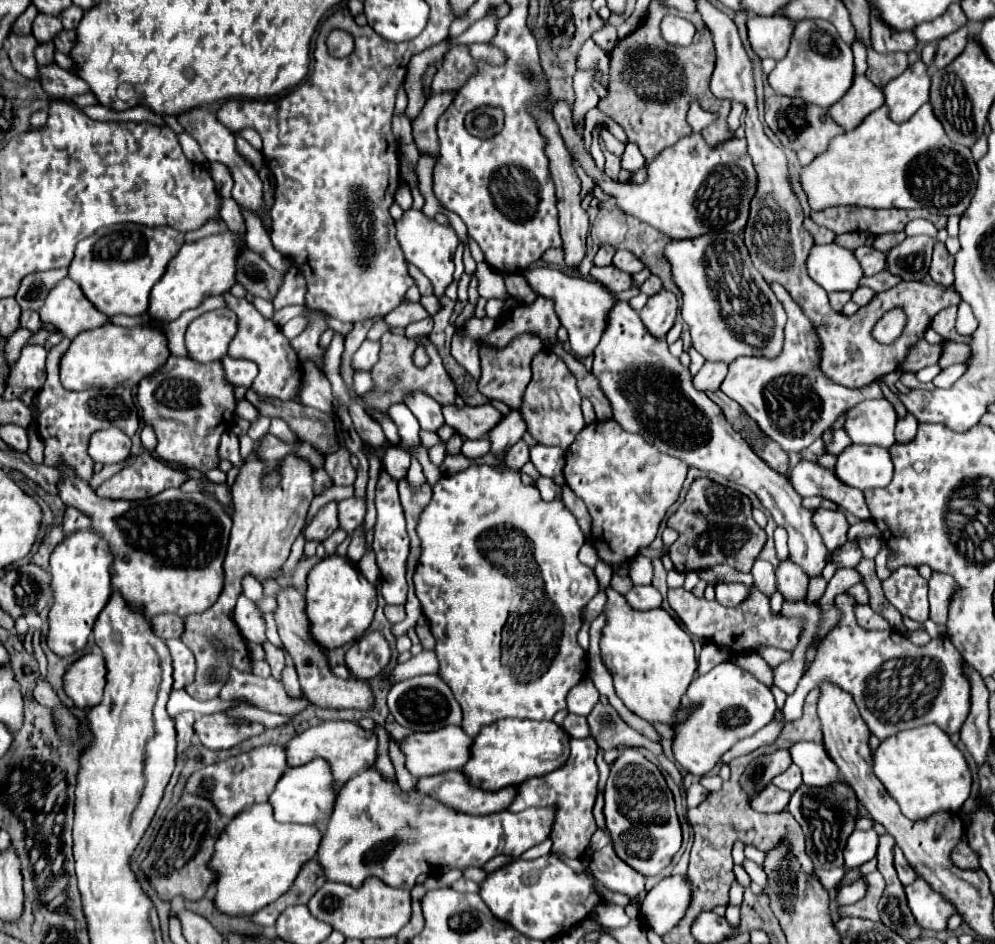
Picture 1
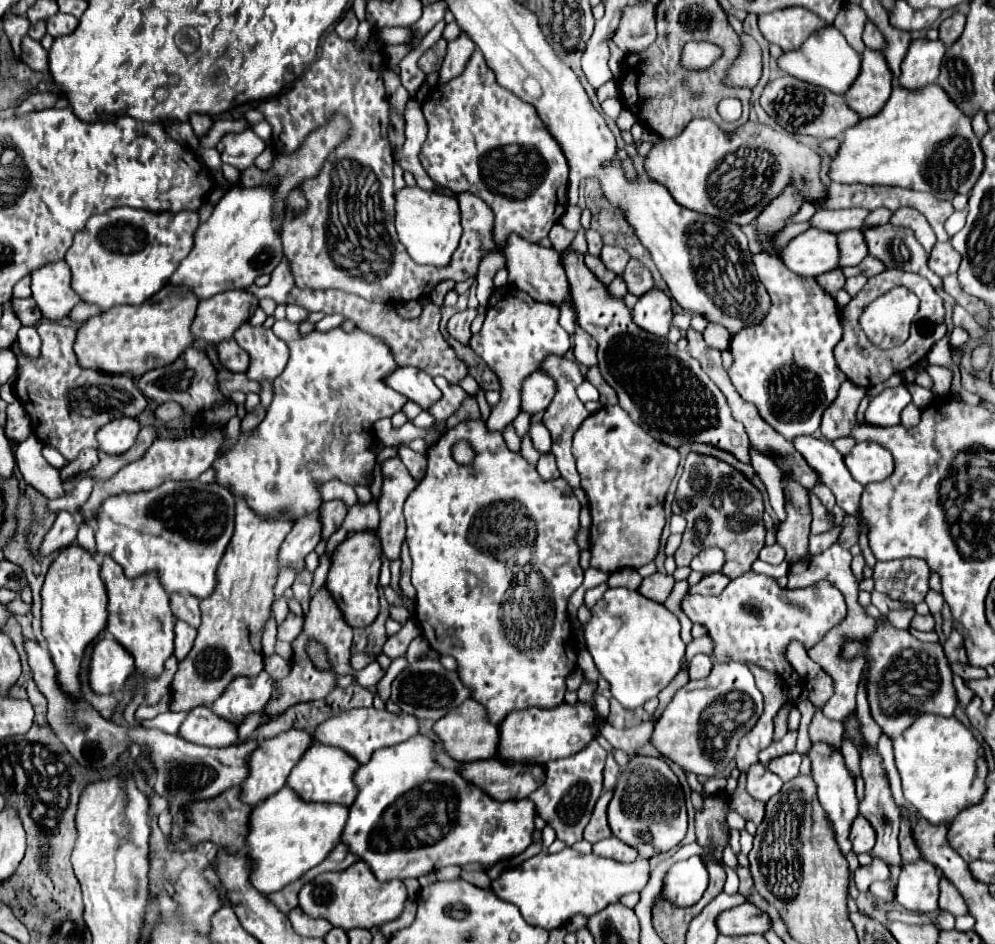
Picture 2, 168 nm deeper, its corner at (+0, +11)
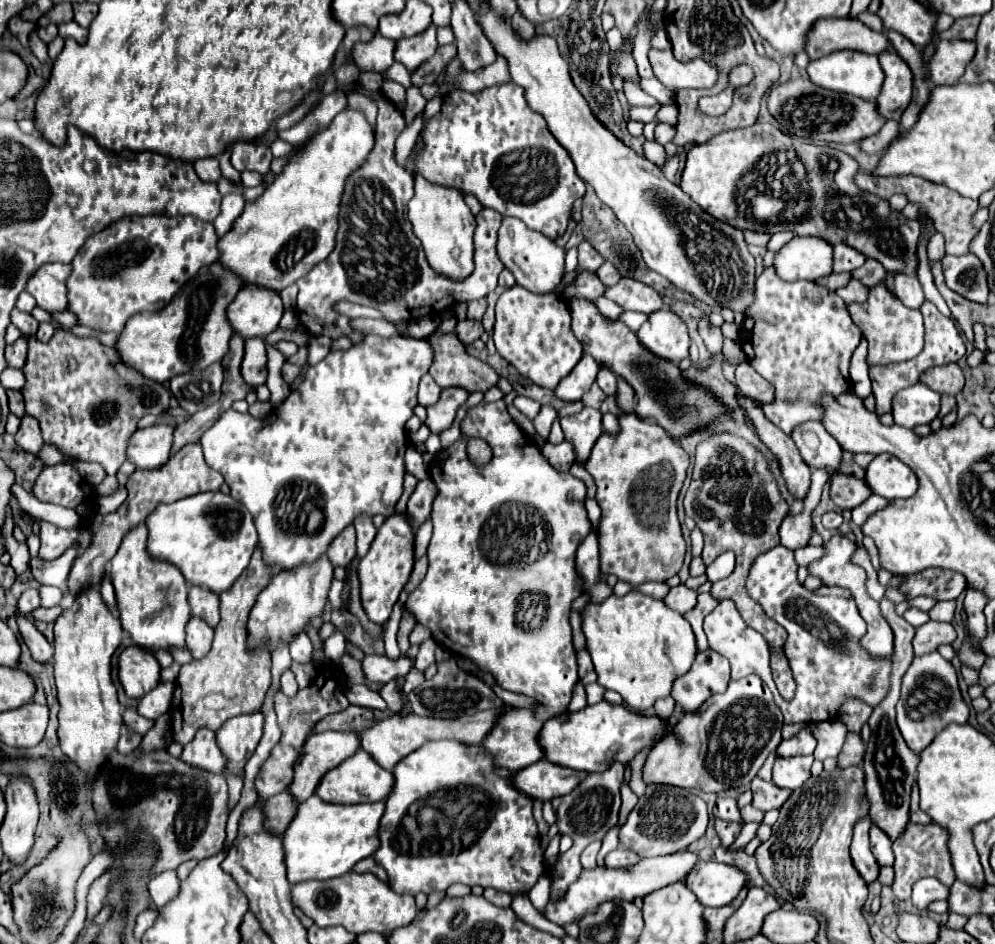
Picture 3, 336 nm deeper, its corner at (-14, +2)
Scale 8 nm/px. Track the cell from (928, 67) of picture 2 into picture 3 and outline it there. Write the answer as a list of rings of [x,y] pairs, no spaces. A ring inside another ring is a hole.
[[[938,40],[936,50],[928,60],[928,74],[934,86],[956,84],[964,74],[968,60],[976,52],[974,42],[966,40]]]

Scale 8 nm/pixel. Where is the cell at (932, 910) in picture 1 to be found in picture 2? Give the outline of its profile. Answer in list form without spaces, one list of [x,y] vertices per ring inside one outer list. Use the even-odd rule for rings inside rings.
[[[924,859],[906,863],[898,879],[896,901],[908,911],[938,911],[938,881],[940,875],[932,863]]]

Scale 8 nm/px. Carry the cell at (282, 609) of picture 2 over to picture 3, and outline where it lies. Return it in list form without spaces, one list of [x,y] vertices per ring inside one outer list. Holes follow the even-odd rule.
[[[300,634],[296,636],[296,640],[290,644],[290,654],[292,654],[292,660],[296,662],[310,662],[310,654],[312,654],[312,642],[306,634]]]

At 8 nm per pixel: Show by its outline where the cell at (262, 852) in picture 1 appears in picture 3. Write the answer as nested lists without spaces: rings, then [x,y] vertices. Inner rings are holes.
[[[312,794],[298,806],[294,820],[288,824],[282,844],[286,852],[286,868],[290,886],[306,880],[330,880],[352,870],[352,866],[374,854],[378,842],[378,822],[384,812],[384,802],[374,804],[328,804]]]

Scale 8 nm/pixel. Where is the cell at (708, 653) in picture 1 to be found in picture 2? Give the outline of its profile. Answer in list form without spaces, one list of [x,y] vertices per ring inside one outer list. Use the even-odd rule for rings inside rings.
[[[698,653],[690,661],[688,677],[690,679],[702,679],[702,677],[706,677],[710,673],[710,669],[712,669],[712,659],[708,655],[704,655],[704,653]]]

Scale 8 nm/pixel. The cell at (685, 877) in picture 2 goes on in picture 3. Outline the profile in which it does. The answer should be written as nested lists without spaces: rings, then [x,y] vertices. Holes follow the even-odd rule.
[[[698,862],[684,882],[688,884],[688,890],[694,892],[700,904],[720,908],[730,904],[738,896],[748,878],[740,868],[734,866],[718,862]]]

